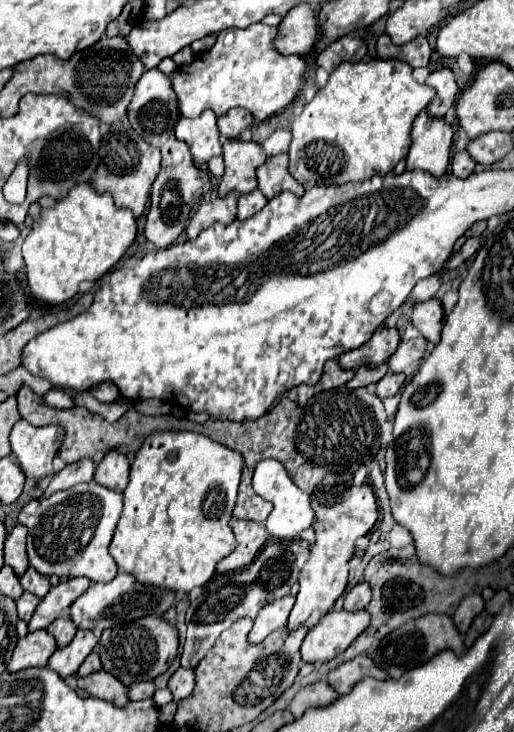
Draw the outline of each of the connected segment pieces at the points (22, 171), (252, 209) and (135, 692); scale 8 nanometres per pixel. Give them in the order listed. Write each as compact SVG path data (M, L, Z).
M21 160L13 170L3 187L3 195L8 202L21 204L26 198L27 182L29 176L29 160Z
M253 190L245 196L239 196L239 212L237 212L237 218L239 220L245 220L253 214L257 214L263 206L267 204L267 198L259 192L259 190Z
M153 682L133 684L133 686L129 686L129 700L145 700L145 698L151 698L153 692L155 692L155 684Z

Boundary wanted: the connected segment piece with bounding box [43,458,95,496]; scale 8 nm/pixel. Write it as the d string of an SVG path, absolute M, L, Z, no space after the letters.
M83 458L83 460L75 462L75 464L69 464L69 466L65 466L59 474L53 476L53 480L51 480L51 484L47 486L47 490L45 490L43 496L49 496L49 494L53 494L53 492L57 492L57 490L71 488L71 486L75 486L75 484L79 484L79 482L91 482L91 480L93 480L93 474L95 474L95 464L93 464L93 460Z

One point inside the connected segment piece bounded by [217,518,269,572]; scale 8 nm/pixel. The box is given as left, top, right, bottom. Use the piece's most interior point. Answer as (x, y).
(251, 536)

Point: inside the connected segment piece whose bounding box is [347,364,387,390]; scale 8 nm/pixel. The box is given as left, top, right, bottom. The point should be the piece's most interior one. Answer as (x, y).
(366, 375)

